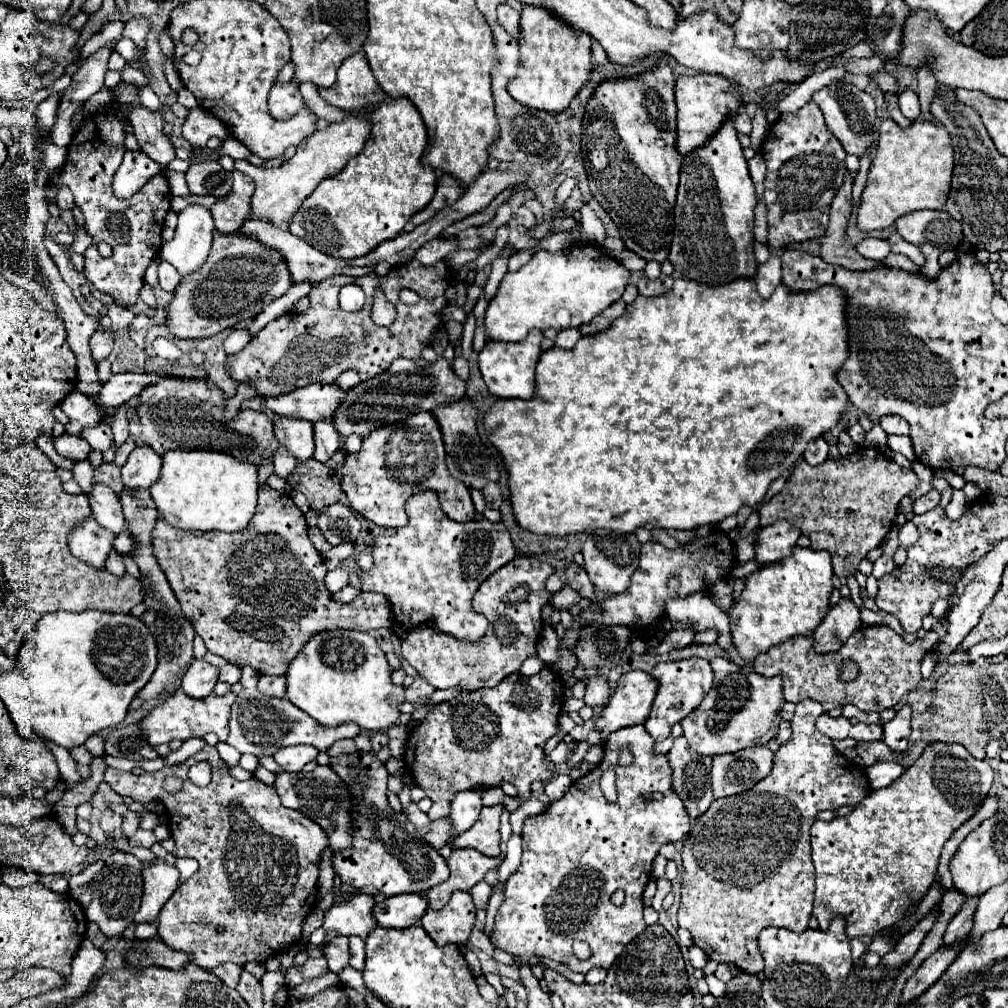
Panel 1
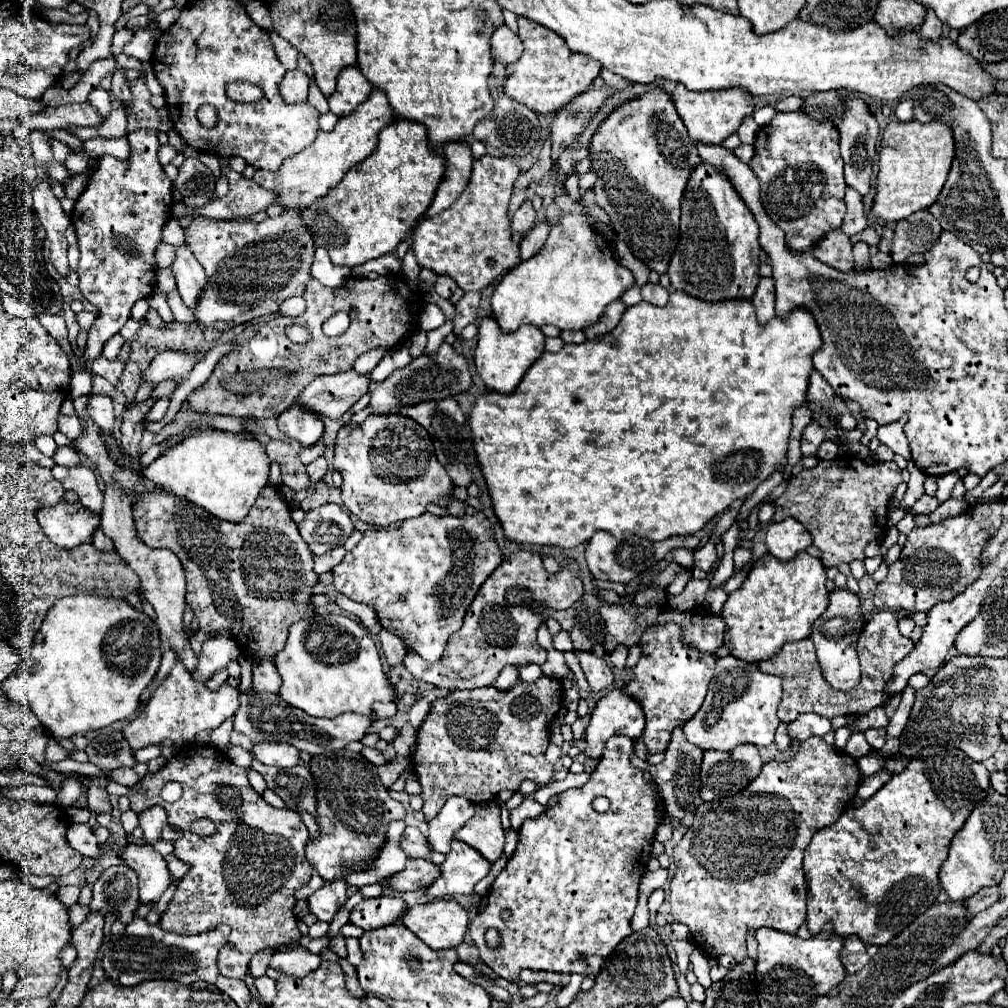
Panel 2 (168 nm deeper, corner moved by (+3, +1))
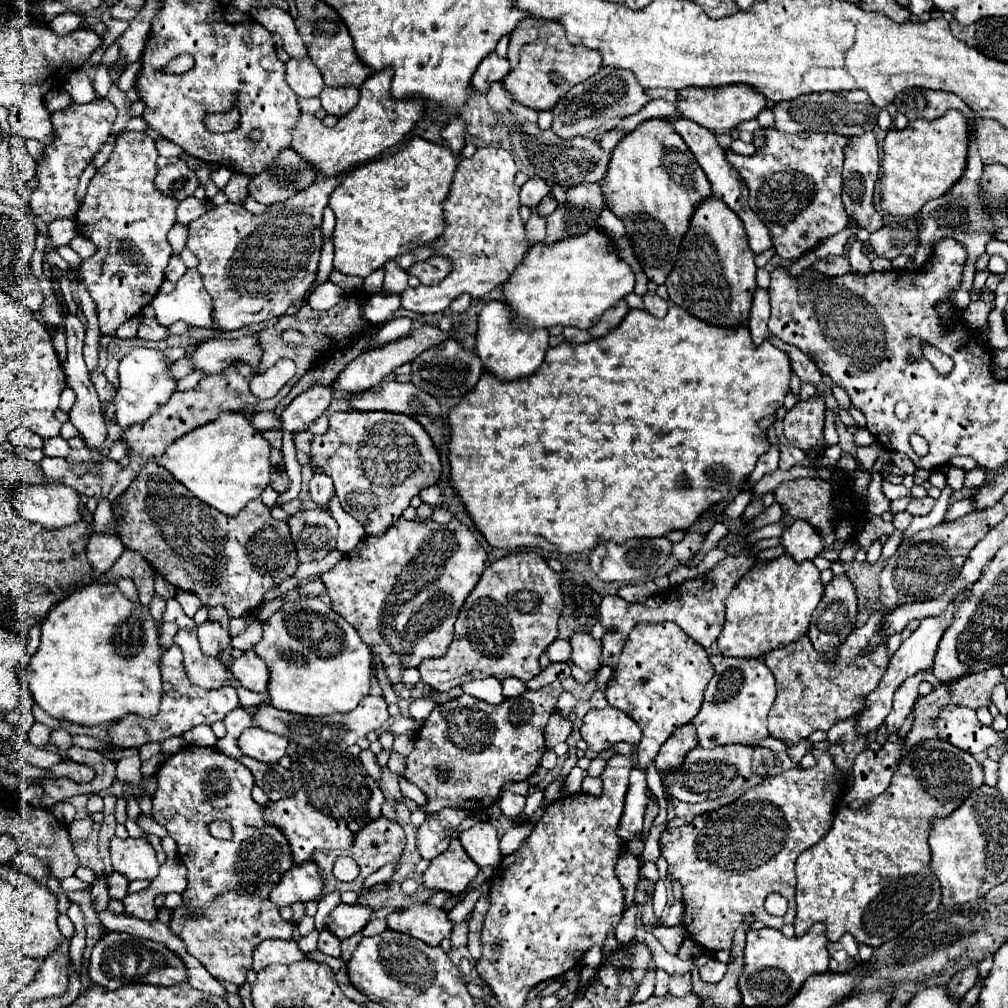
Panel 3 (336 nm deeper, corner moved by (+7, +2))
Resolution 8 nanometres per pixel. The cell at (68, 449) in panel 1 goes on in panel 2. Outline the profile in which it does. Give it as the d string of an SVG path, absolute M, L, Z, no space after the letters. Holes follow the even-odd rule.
M36 437L36 439L34 439L34 445L36 445L38 451L40 451L42 455L46 455L46 457L52 457L54 451L56 451L56 447L58 447L52 437Z

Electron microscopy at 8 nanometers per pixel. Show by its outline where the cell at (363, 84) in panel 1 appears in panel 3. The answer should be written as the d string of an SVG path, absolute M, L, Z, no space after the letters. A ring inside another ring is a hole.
M324 86L320 100L322 100L322 108L326 110L326 114L332 116L346 116L356 104L358 104L358 88L356 86L338 86L338 88L330 88Z

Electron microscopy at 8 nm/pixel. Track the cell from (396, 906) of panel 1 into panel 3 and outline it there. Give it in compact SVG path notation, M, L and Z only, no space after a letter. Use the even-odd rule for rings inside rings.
M338 904L326 918L328 930L332 930L340 940L360 932L372 918L374 910L362 904Z

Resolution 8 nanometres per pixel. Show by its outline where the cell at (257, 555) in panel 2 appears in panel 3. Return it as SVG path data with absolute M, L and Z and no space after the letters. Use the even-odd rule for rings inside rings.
M150 460L118 500L126 508L126 516L120 522L120 538L124 536L124 546L146 556L146 560L154 564L170 584L196 594L206 610L224 606L230 618L244 616L262 604L268 590L280 586L298 570L296 548L288 524L274 520L270 508L260 498L248 502L240 514L224 516L216 508L200 502L192 492L176 482L170 472Z

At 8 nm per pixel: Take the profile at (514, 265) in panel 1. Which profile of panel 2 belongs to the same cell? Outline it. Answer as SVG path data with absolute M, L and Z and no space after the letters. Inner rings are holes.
M536 223L526 235L524 235L524 239L522 239L522 243L520 243L520 251L522 251L522 259L530 259L530 257L534 257L540 249L542 249L542 245L544 245L544 241L546 241L546 237L548 237L548 231L550 231L550 223Z

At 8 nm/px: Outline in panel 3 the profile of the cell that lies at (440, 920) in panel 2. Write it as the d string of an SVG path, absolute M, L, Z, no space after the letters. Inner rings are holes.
M414 904L388 916L388 928L422 940L428 946L438 946L444 938L450 938L452 926L448 912L430 904Z

